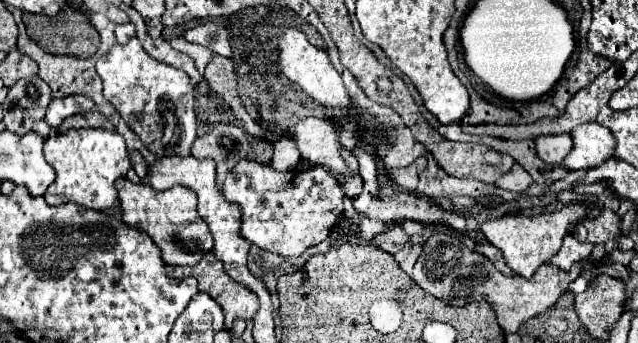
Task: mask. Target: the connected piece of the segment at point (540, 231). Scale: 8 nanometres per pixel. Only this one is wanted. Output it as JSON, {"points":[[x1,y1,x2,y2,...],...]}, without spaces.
{"points":[[566,205,560,211,552,211,552,213,542,213,542,215,534,215,534,217,526,217,526,215,504,215,500,219,488,219,484,223,480,223,480,231,486,235,486,239,496,245,498,249,502,249,506,263,512,267,514,273,530,279,534,275,534,271,542,265,548,263,556,251,562,245,564,233,568,231,570,223,576,223,580,219,586,217,588,205]]}

